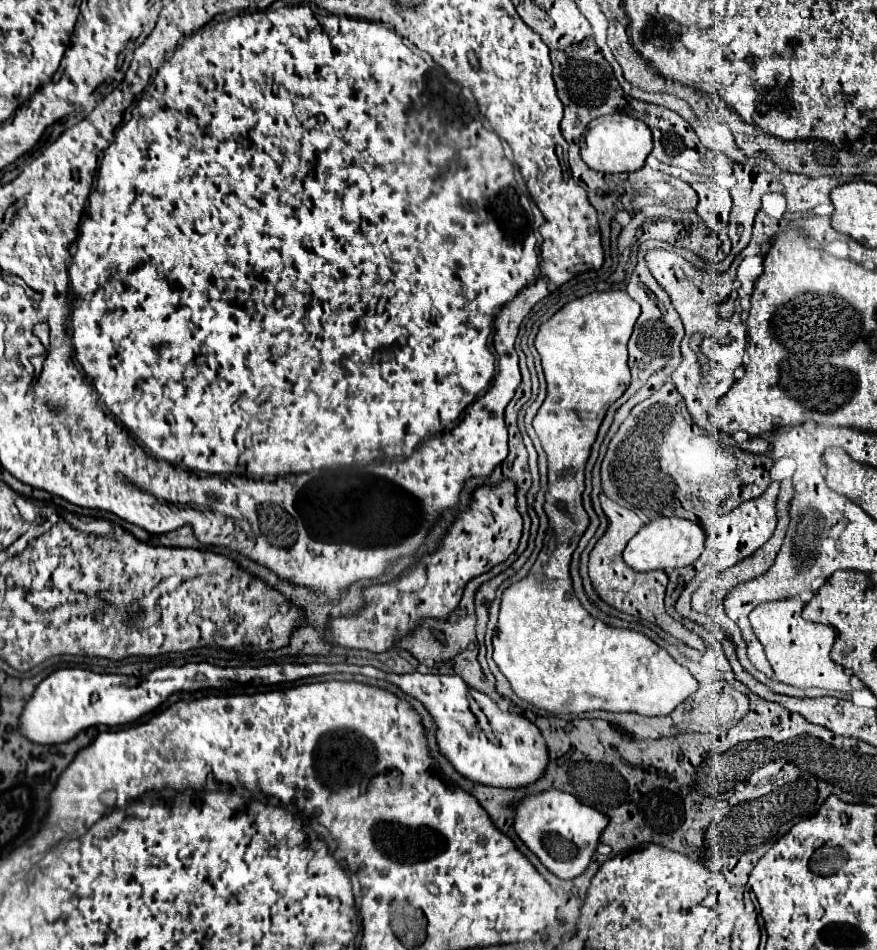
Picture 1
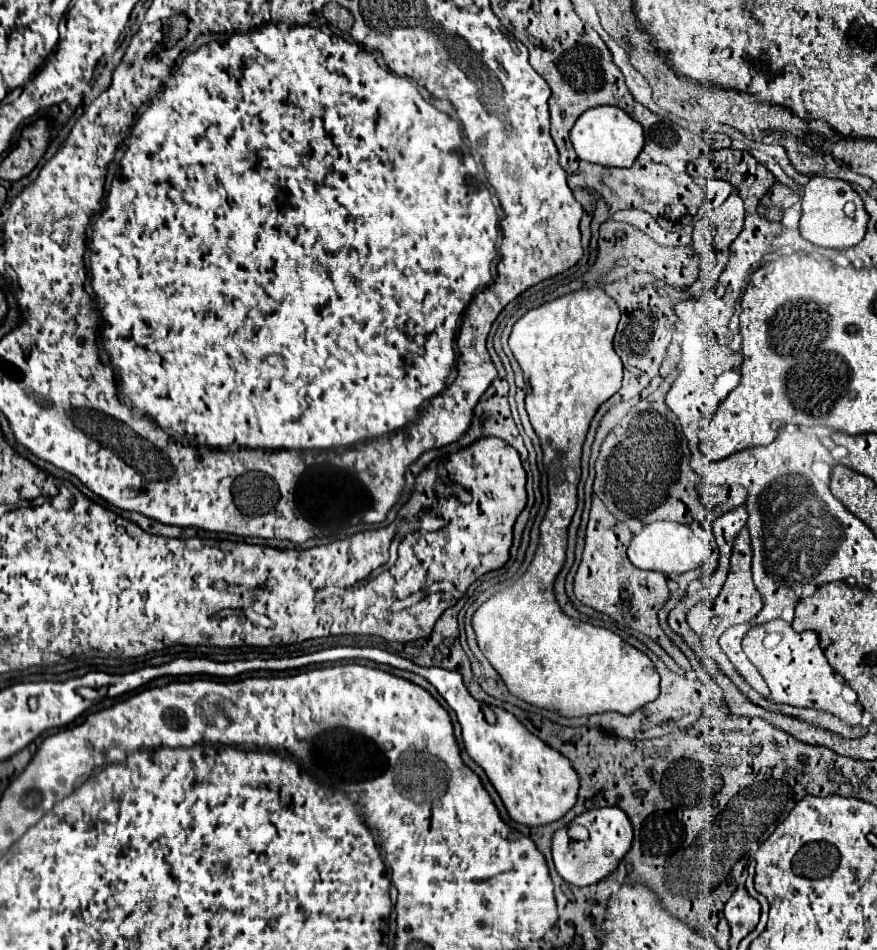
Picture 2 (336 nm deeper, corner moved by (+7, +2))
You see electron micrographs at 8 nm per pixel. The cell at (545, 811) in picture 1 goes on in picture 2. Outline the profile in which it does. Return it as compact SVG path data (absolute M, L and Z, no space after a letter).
M617 807L585 811L585 813L577 815L573 819L573 823L587 827L589 841L573 841L567 835L567 827L561 827L559 831L555 831L553 839L551 839L555 869L571 885L577 885L577 887L593 885L593 883L601 881L603 877L607 877L617 867L621 857L629 851L631 839L633 839L633 827L631 827L627 815Z

